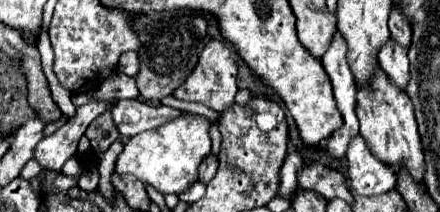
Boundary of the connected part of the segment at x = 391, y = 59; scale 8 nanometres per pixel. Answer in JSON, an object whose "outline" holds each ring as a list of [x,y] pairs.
{"outline":[[[393,39],[387,41],[387,45],[383,45],[383,49],[379,49],[379,65],[395,85],[399,85],[399,87],[407,85],[409,61],[407,61],[407,49],[403,49],[403,45],[399,45]]]}

